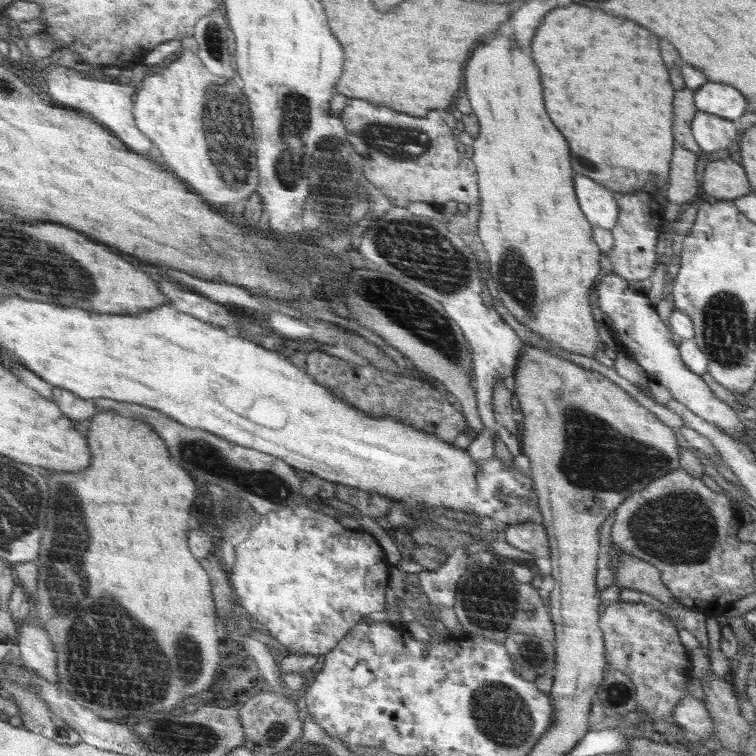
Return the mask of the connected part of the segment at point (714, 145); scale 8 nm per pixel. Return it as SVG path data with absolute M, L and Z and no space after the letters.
M700 110L693 118L692 131L705 154L728 149L738 136L737 125L731 119Z

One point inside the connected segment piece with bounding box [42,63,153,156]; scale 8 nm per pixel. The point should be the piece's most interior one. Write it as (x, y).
(110, 103)

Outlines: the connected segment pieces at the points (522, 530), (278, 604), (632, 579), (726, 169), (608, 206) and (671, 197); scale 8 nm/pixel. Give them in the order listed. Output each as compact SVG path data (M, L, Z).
M508 524L503 538L508 544L529 552L536 559L551 558L549 535L541 524Z
M308 501L261 515L248 535L240 537L235 546L235 562L227 571L236 602L243 612L266 626L267 633L291 653L326 655L337 647L348 634L348 628L356 626L364 614L378 612L378 608L385 610L388 566L384 566L384 552L378 542L366 531L345 528Z
M621 554L619 562L613 567L616 582L621 588L630 588L646 592L669 606L682 606L674 595L664 586L661 581L660 571L648 562L644 562L631 554Z
M732 159L709 162L704 168L702 190L718 201L740 199L748 195L750 185L744 169Z
M578 176L578 200L581 201L582 212L589 219L590 224L610 230L618 216L618 203L612 194L602 184L586 176Z
M677 145L674 149L673 163L670 165L670 187L666 194L667 202L679 205L687 205L697 200L696 193L698 192L698 181L696 181L696 163L699 160L699 155L691 150Z

